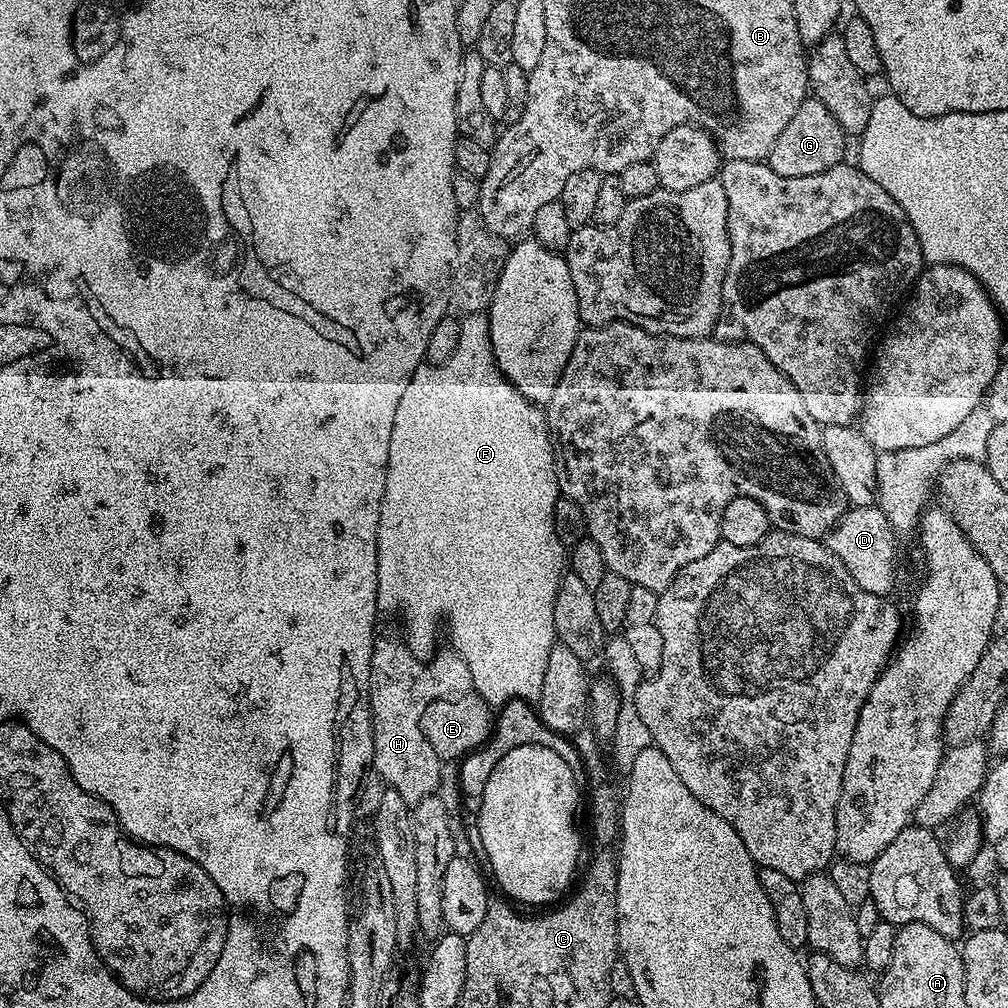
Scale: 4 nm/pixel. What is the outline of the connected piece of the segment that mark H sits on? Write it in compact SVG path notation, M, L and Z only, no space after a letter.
M380 638L372 645L372 665L368 679L368 705L372 711L372 737L374 738L372 764L374 772L376 768L377 774L385 780L383 783L387 787L398 790L398 794L402 794L402 798L409 806L422 802L422 798L433 795L440 787L442 761L438 758L438 754L434 754L434 746L430 746L430 742L426 742L422 734L420 725L422 713L426 710L426 706L430 706L430 702L451 700L458 696L469 695L473 691L470 666L456 651L447 651L437 651L435 655L428 658L433 658L433 660L428 660L423 664L420 661L423 659L413 652L403 639L383 640Z

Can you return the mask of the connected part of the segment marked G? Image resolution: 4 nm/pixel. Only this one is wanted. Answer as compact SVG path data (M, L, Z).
M809 98L802 102L798 114L790 118L786 130L778 134L778 142L774 142L766 163L774 170L774 174L782 174L782 178L806 178L806 174L822 174L822 170L830 170L845 159L844 140L846 140L846 133L840 129L838 122L830 114L830 110L826 110L821 100Z

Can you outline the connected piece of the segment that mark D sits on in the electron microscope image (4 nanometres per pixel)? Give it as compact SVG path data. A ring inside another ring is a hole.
M878 506L871 508L849 507L836 527L827 537L828 549L846 566L850 578L862 586L862 590L870 590L870 594L887 597L892 583L896 580L896 543L898 537L892 531L886 514Z

